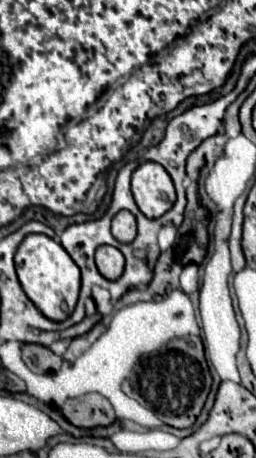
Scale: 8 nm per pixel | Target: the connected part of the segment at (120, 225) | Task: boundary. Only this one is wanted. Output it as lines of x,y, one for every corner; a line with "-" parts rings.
120,210
114,218
112,218
112,234
116,240
120,242
132,242
136,238
136,218
132,212
128,210

